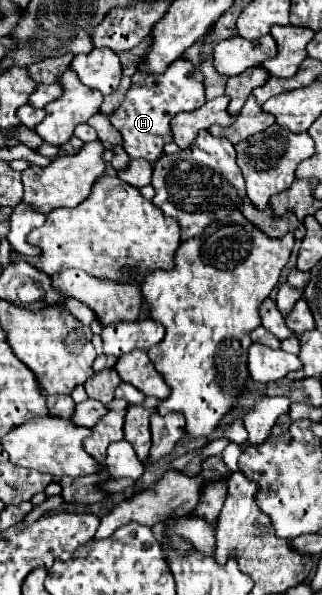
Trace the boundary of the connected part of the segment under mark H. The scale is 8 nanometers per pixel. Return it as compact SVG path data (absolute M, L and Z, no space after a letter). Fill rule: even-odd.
M177 59L161 75L145 75L137 71L131 81L133 83L127 91L125 101L109 119L113 127L123 135L123 149L127 151L127 155L131 159L143 157L153 163L161 157L163 145L171 141L171 119L179 111L195 111L205 103L203 75L199 71L193 71L193 65L189 61Z

